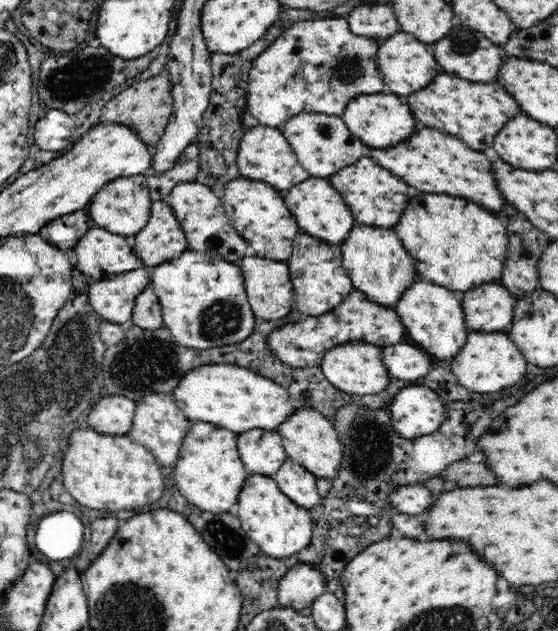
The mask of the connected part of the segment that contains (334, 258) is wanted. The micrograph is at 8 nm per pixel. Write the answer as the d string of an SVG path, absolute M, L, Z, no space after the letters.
M297 235L294 241L292 256L285 261L294 287L294 305L303 316L317 317L329 313L354 290L342 264L342 244L332 244L309 235Z

